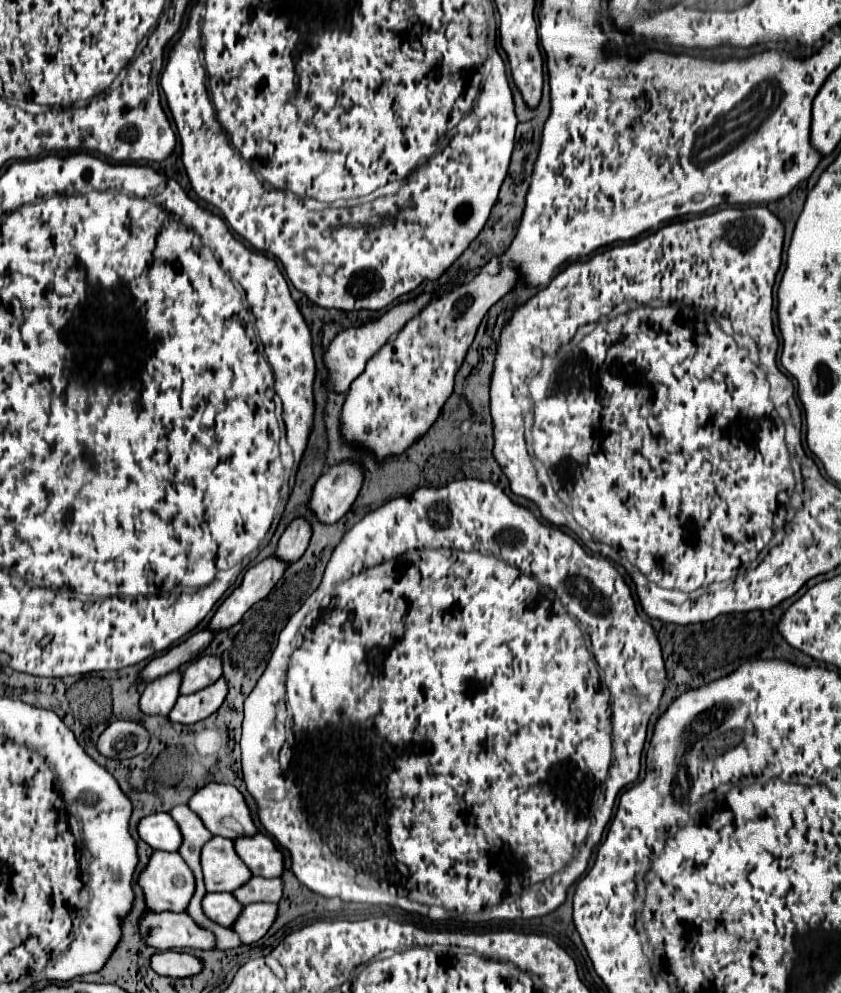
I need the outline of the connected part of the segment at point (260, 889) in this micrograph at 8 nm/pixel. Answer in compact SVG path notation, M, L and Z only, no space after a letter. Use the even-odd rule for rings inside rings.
M251 877L251 881L247 881L245 887L239 887L233 891L235 899L239 899L239 903L243 903L243 905L257 903L257 901L277 903L281 899L281 893L283 893L283 883L279 877L275 877L275 879Z

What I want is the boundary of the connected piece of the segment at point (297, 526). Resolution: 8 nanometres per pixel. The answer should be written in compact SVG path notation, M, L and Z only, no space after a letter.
M295 519L285 529L285 533L281 535L279 545L277 545L277 551L275 551L275 557L277 559L283 559L285 563L297 561L305 553L305 549L307 549L309 537L311 537L309 523L305 519Z

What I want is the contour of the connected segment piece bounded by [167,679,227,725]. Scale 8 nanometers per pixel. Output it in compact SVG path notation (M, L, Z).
M219 679L207 689L201 689L193 695L181 695L167 717L173 723L193 725L213 715L221 707L225 695L227 695L227 685L223 679Z

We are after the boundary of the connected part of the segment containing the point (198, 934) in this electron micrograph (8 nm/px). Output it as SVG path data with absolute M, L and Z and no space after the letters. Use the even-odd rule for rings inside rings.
M151 913L143 915L143 939L159 951L213 949L213 933L195 925L187 913Z

